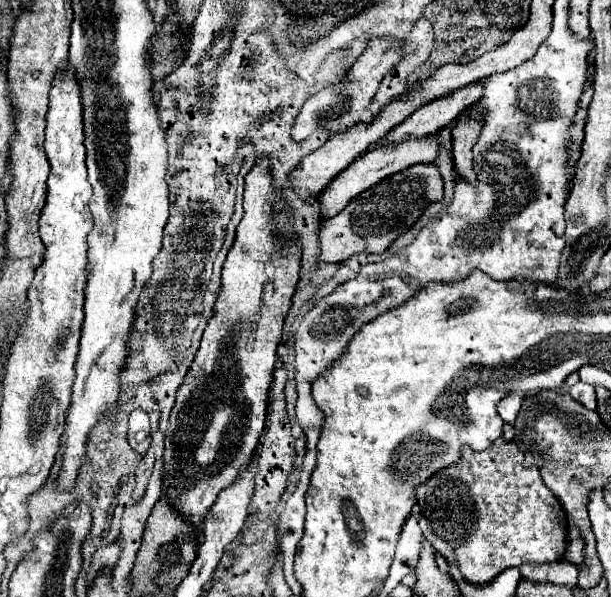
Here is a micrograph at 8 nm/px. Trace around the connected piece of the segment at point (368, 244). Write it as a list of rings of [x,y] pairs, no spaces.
[[[418,163],[414,167],[408,167],[406,171],[400,171],[398,175],[386,177],[374,187],[370,187],[366,193],[362,191],[356,195],[336,217],[324,219],[320,227],[320,259],[330,261],[330,263],[344,263],[356,253],[384,253],[400,235],[404,235],[416,221],[418,217],[432,205],[440,203],[444,197],[444,183],[438,167],[434,163]]]

